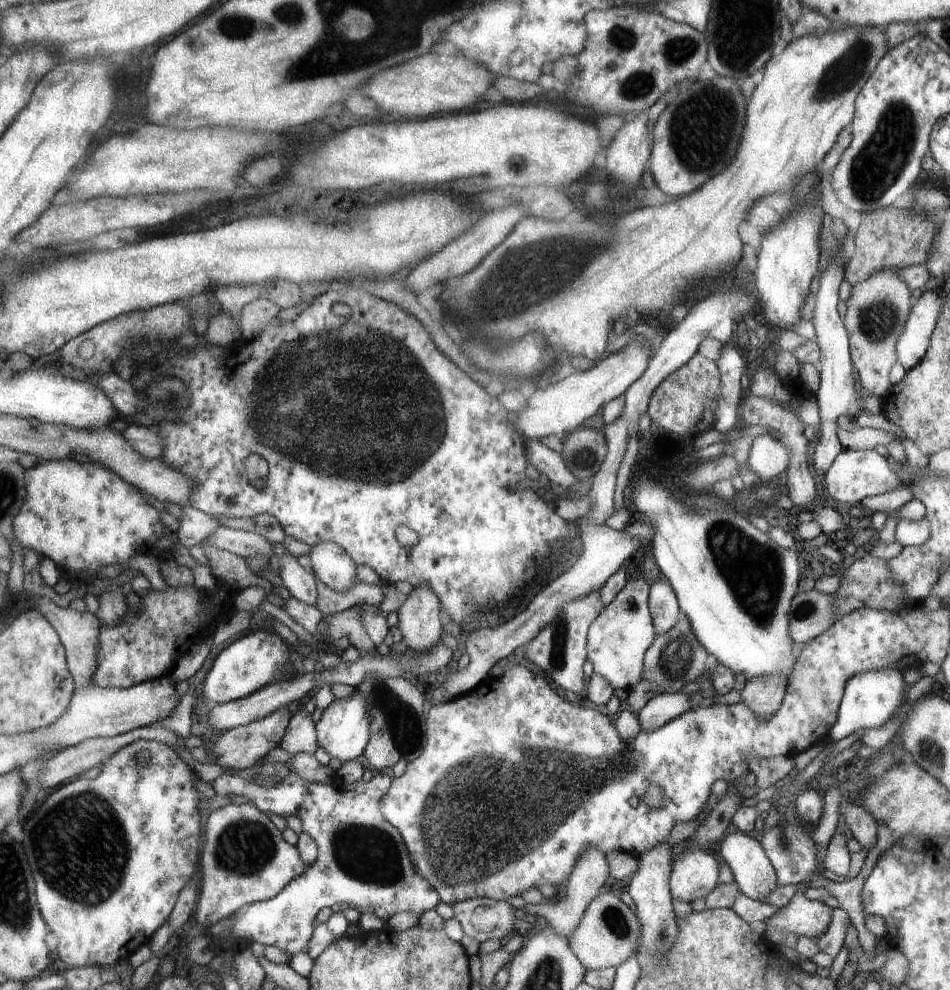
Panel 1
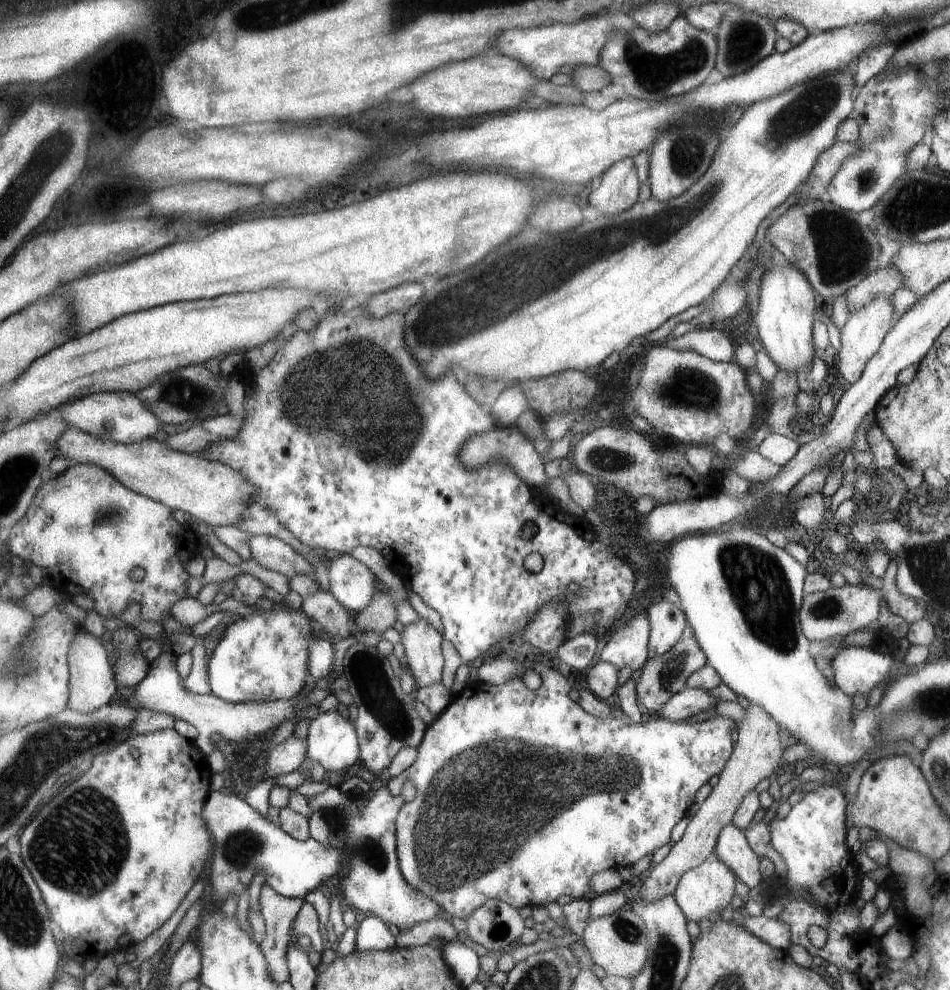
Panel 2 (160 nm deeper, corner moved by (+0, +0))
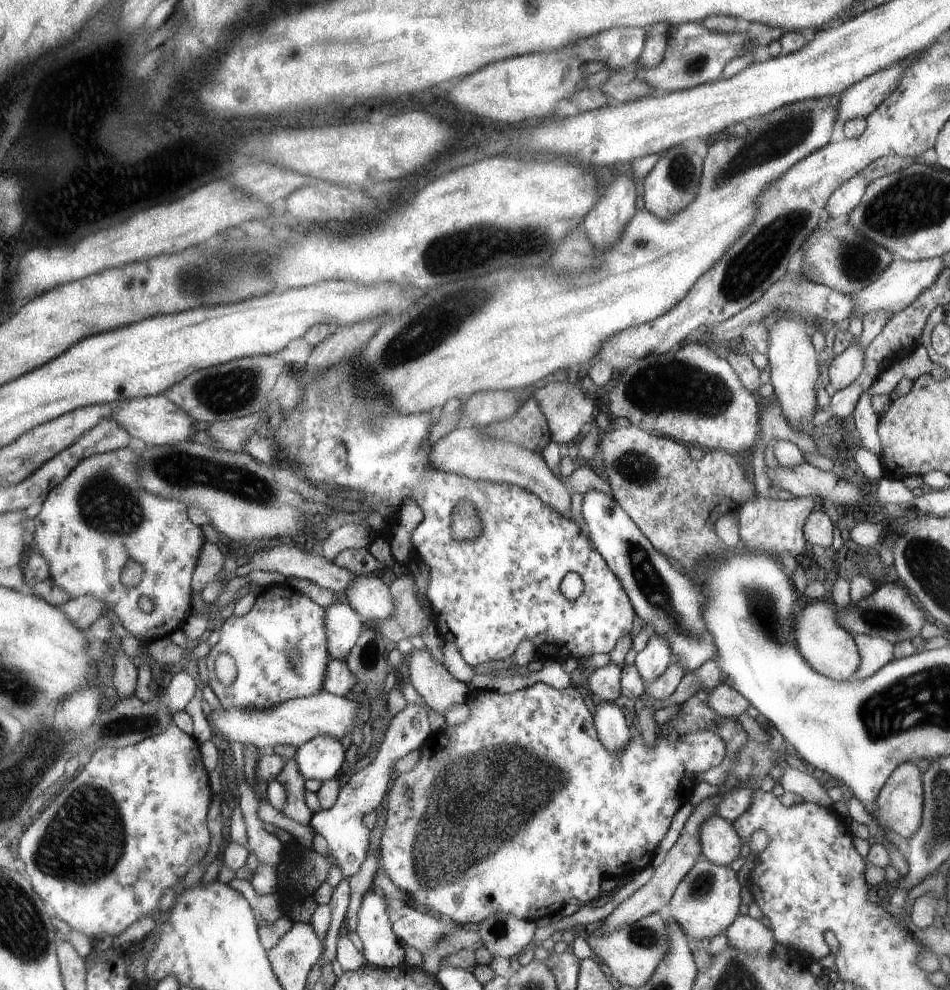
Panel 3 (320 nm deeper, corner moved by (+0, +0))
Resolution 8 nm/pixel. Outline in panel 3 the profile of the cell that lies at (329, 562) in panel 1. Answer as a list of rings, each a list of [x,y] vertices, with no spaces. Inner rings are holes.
[[[357,575],[356,582],[346,592],[351,606],[365,622],[391,618],[396,613],[396,602],[391,590],[381,577]]]

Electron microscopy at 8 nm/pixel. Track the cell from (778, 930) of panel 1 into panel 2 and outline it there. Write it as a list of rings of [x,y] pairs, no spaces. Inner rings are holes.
[[[737,914],[736,921],[750,935],[765,941],[771,948],[787,951],[791,944],[789,927],[775,917],[766,918],[763,915],[752,917]]]

